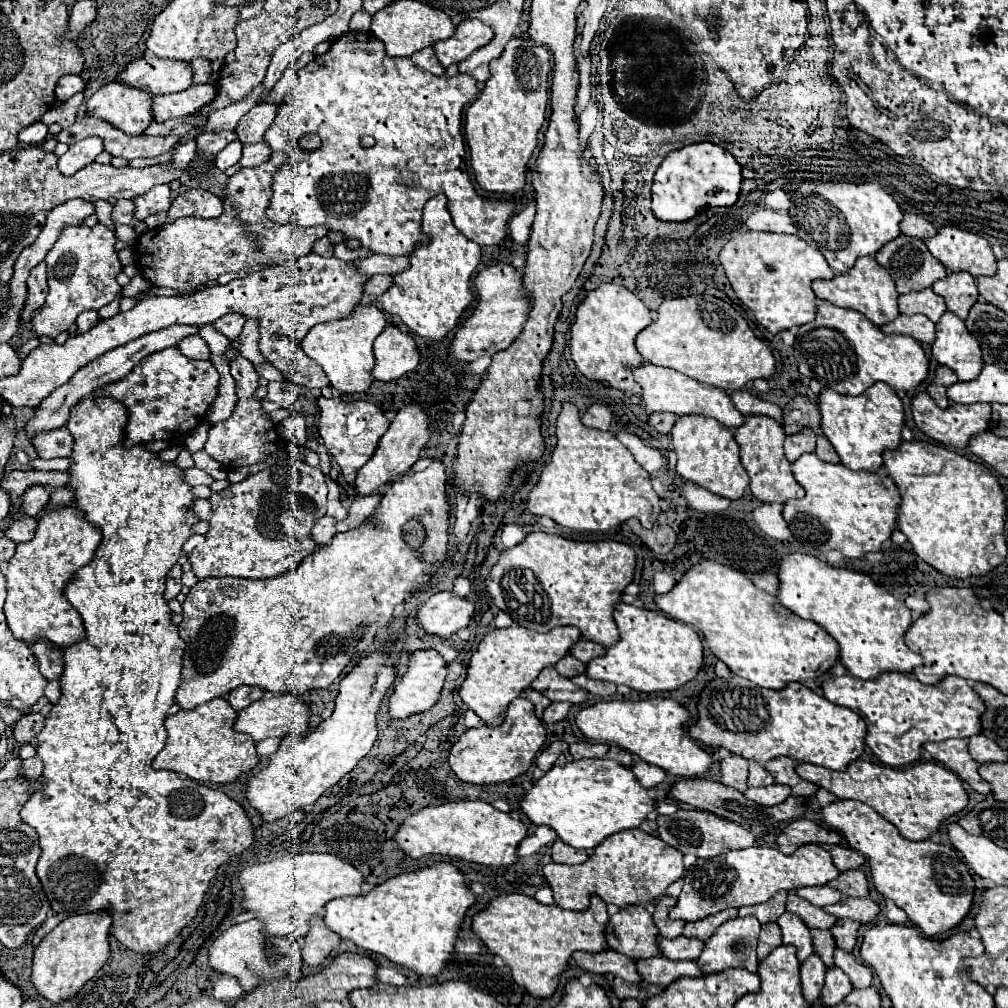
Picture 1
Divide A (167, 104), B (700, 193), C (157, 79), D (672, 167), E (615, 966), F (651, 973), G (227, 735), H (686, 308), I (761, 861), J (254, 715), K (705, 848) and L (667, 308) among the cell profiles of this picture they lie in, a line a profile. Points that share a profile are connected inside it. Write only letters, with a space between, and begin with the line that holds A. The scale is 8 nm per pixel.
A
B D
C
E
F
G
H L
I
J
K

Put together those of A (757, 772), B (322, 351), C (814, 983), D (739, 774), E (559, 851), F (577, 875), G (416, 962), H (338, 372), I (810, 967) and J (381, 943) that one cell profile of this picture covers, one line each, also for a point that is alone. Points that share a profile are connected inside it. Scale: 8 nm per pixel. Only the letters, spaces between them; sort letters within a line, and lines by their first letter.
A
B H
C I
D
E
F
G J

